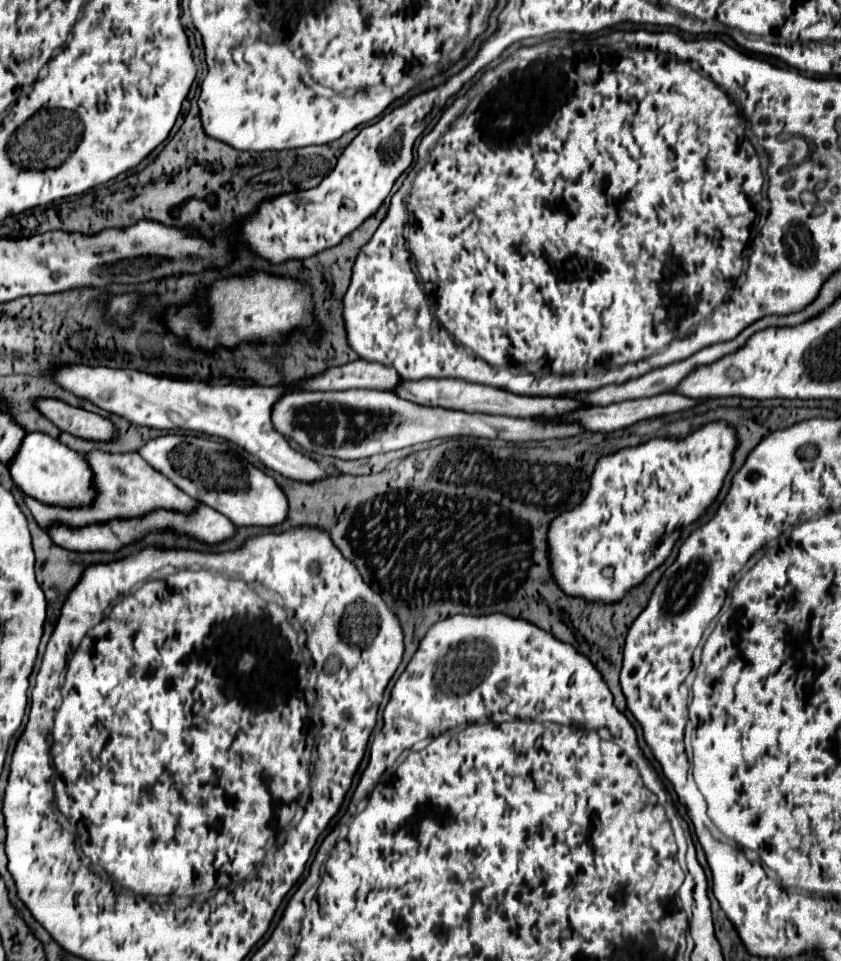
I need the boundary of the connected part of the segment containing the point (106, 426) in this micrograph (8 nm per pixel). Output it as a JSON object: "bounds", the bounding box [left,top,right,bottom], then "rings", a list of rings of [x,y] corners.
{"bounds":[34,398,114,440],"rings":[[[36,398],[34,408],[64,432],[86,440],[110,440],[114,436],[114,426],[98,414],[74,408],[58,398]]]}

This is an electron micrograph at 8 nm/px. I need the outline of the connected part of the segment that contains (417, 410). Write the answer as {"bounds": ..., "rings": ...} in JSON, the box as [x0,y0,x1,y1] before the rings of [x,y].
{"bounds":[272,390,580,460],"rings":[[[342,390],[342,392],[288,392],[272,408],[272,424],[286,440],[294,440],[306,452],[334,456],[340,460],[360,460],[374,454],[400,450],[434,438],[476,436],[502,438],[510,442],[548,440],[580,434],[580,426],[540,424],[528,418],[508,418],[490,414],[470,414],[460,410],[420,406],[400,400],[384,390]]]}

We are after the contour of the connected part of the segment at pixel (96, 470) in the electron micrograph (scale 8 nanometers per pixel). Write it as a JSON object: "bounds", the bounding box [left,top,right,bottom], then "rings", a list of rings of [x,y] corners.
{"bounds":[22,450,196,528],"rings":[[[92,450],[92,452],[84,454],[84,458],[94,476],[92,478],[94,500],[88,506],[76,506],[76,508],[48,506],[40,500],[34,500],[28,494],[22,494],[24,504],[28,506],[34,520],[42,528],[48,528],[48,524],[52,524],[52,520],[60,520],[60,524],[68,524],[68,526],[84,526],[84,524],[94,524],[94,522],[108,522],[114,518],[136,518],[154,508],[190,512],[196,506],[196,500],[192,500],[178,486],[174,486],[166,476],[162,476],[152,466],[148,466],[136,452],[112,454],[106,450]]]}

